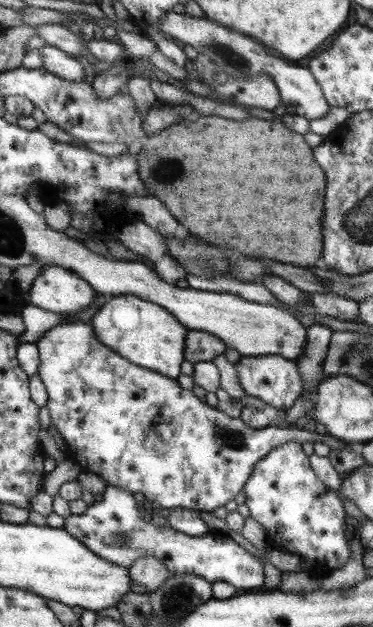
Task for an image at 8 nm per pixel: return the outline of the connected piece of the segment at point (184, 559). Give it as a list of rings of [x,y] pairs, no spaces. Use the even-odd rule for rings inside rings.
[[[107,485],[100,499],[89,505],[83,515],[70,515],[64,519],[64,529],[87,544],[100,558],[129,568],[146,556],[158,558],[172,575],[192,574],[203,577],[208,583],[224,581],[240,592],[258,591],[264,585],[264,561],[234,543],[220,531],[209,530],[200,537],[176,531],[169,524],[146,523],[136,511],[136,501],[126,488]]]

